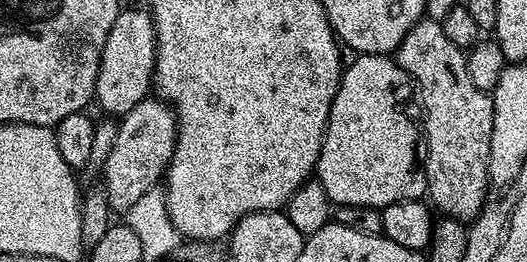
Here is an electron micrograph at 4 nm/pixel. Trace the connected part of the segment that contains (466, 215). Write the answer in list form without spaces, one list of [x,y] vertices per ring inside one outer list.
[[[422,19],[402,39],[394,54],[395,60],[409,78],[416,80],[416,93],[420,96],[422,121],[422,160],[428,180],[427,200],[443,216],[456,221],[471,223],[482,211],[488,194],[488,168],[490,167],[490,139],[494,131],[494,103],[489,94],[483,93],[470,79],[465,50],[459,49],[446,39],[443,24],[431,19]]]

